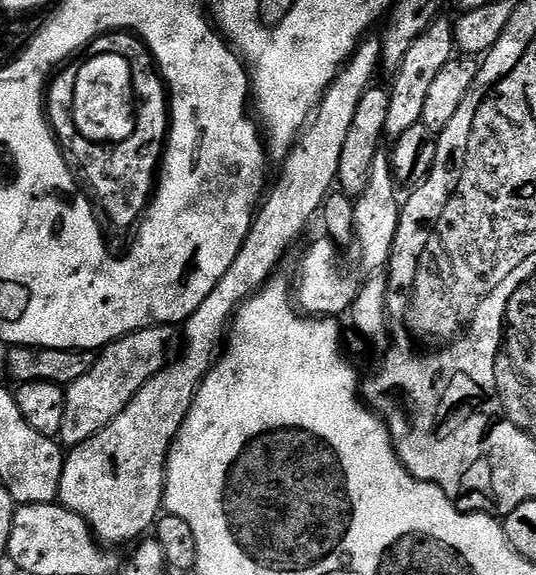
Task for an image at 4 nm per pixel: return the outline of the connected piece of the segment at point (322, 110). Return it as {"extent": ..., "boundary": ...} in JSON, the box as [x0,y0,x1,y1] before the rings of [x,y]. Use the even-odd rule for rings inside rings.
{"extent":[58,39,382,547],"boundary":[[[369,39],[361,40],[360,44],[356,47],[356,52],[348,58],[348,64],[341,69],[339,75],[332,81],[332,86],[325,91],[323,99],[321,99],[319,105],[314,110],[314,116],[309,120],[306,128],[301,132],[297,142],[292,146],[291,153],[284,159],[282,168],[284,171],[281,173],[280,178],[276,181],[276,186],[267,190],[266,196],[263,198],[262,204],[259,206],[258,212],[255,217],[252,218],[252,226],[250,231],[246,235],[246,239],[242,243],[242,251],[238,251],[238,259],[234,259],[234,263],[230,263],[230,271],[226,271],[226,275],[222,275],[222,279],[218,283],[218,287],[214,287],[214,291],[210,291],[208,301],[202,303],[202,307],[198,307],[198,311],[194,311],[194,315],[190,315],[190,319],[185,321],[182,326],[182,349],[184,345],[184,354],[180,358],[173,360],[171,363],[164,366],[162,371],[158,371],[158,375],[154,375],[145,385],[142,387],[142,391],[138,391],[138,395],[134,395],[134,399],[130,399],[130,403],[126,407],[126,411],[122,411],[122,415],[118,415],[118,419],[114,419],[106,426],[101,433],[94,435],[90,439],[86,439],[86,443],[75,446],[64,458],[64,470],[62,471],[62,483],[60,484],[60,496],[58,498],[59,504],[65,505],[70,511],[74,511],[77,515],[86,521],[90,528],[92,528],[92,535],[96,538],[97,542],[103,543],[108,547],[116,547],[112,545],[124,545],[127,541],[135,542],[137,539],[143,538],[144,533],[155,526],[158,518],[162,513],[162,506],[164,504],[164,472],[168,470],[168,453],[172,449],[174,439],[178,435],[178,431],[182,427],[182,423],[186,419],[186,415],[190,411],[192,401],[196,397],[196,392],[200,390],[200,385],[204,382],[204,376],[212,370],[212,366],[220,360],[222,350],[226,345],[226,338],[230,332],[230,326],[232,325],[234,318],[236,317],[238,310],[249,298],[259,293],[269,281],[272,280],[274,274],[277,272],[276,269],[280,265],[280,260],[287,255],[292,249],[292,244],[299,239],[304,233],[304,228],[311,223],[312,220],[316,221],[318,214],[321,212],[321,208],[324,202],[327,200],[330,193],[333,192],[334,186],[337,184],[336,176],[338,175],[338,163],[342,159],[342,143],[346,143],[346,135],[350,131],[350,123],[354,123],[354,111],[358,111],[358,99],[362,99],[362,95],[366,92],[373,84],[372,76],[376,73],[376,68],[381,68],[382,62],[380,60],[380,41],[374,39],[374,41],[368,41]]]}

